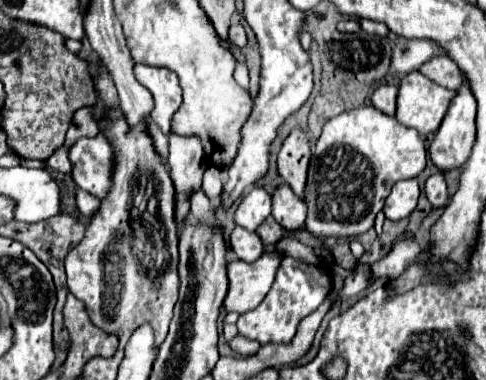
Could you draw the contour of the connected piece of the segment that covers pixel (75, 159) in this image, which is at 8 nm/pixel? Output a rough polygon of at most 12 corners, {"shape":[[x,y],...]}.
{"shape":[[102,134],[70,146],[74,182],[104,198],[112,148]]}

